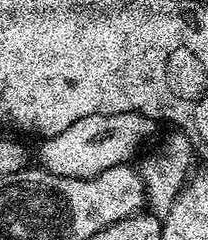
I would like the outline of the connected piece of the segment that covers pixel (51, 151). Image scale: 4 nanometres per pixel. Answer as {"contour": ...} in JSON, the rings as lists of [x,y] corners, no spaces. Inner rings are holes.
{"contour":[[[142,114],[84,116],[84,120],[76,120],[76,124],[64,128],[64,132],[41,143],[41,165],[56,176],[91,178],[100,172],[108,172],[108,168],[129,163],[138,145],[153,132],[154,126],[155,123]]]}

